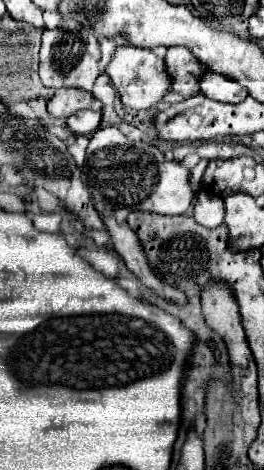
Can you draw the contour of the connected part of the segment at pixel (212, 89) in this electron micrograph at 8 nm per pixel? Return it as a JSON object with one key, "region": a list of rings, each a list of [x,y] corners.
{"region":[[[208,72],[206,76],[202,76],[202,94],[218,100],[218,102],[228,102],[228,104],[238,104],[248,96],[248,90],[244,86],[240,86],[238,82],[218,74],[218,72]]]}

